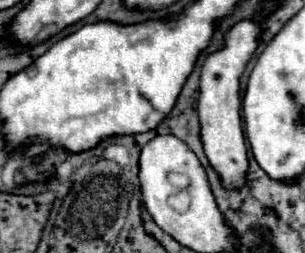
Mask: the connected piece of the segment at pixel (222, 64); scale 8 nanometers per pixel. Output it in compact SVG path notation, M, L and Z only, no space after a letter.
M253 21L237 23L227 33L225 47L219 53L209 55L201 71L201 95L197 107L201 121L201 143L209 163L221 177L221 185L225 185L225 189L237 189L237 185L245 185L245 173L249 171L249 159L239 119L239 79L257 47L257 41L259 25L255 25Z

